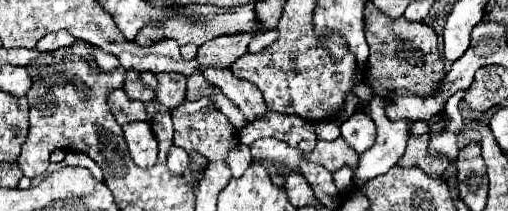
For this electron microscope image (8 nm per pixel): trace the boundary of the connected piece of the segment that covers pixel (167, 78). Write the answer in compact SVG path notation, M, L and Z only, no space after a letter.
M165 72L165 74L157 74L157 80L159 80L159 88L157 88L155 100L161 106L173 110L181 102L185 102L185 84L187 84L185 76Z

